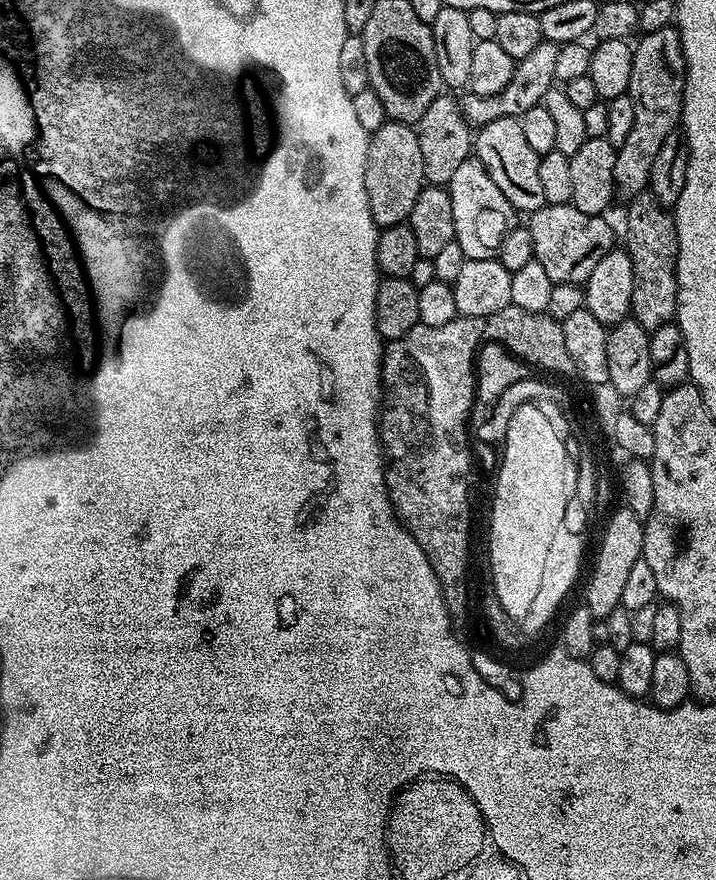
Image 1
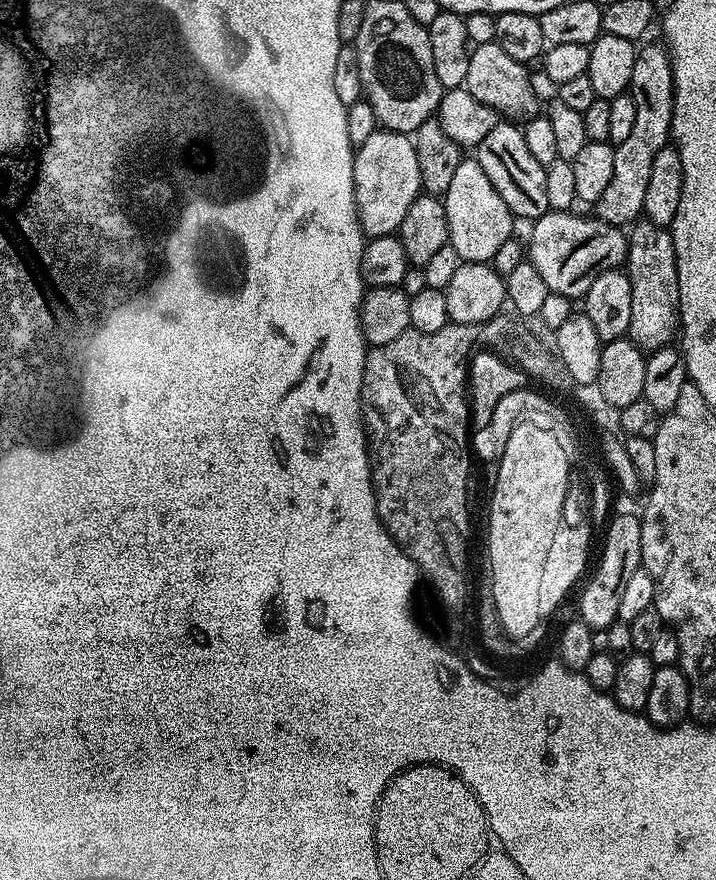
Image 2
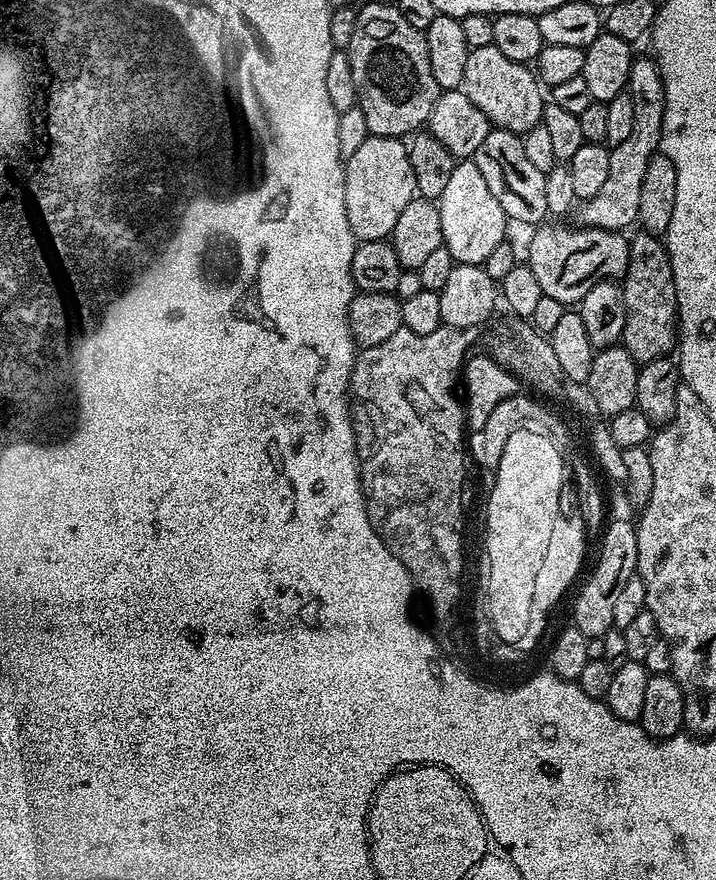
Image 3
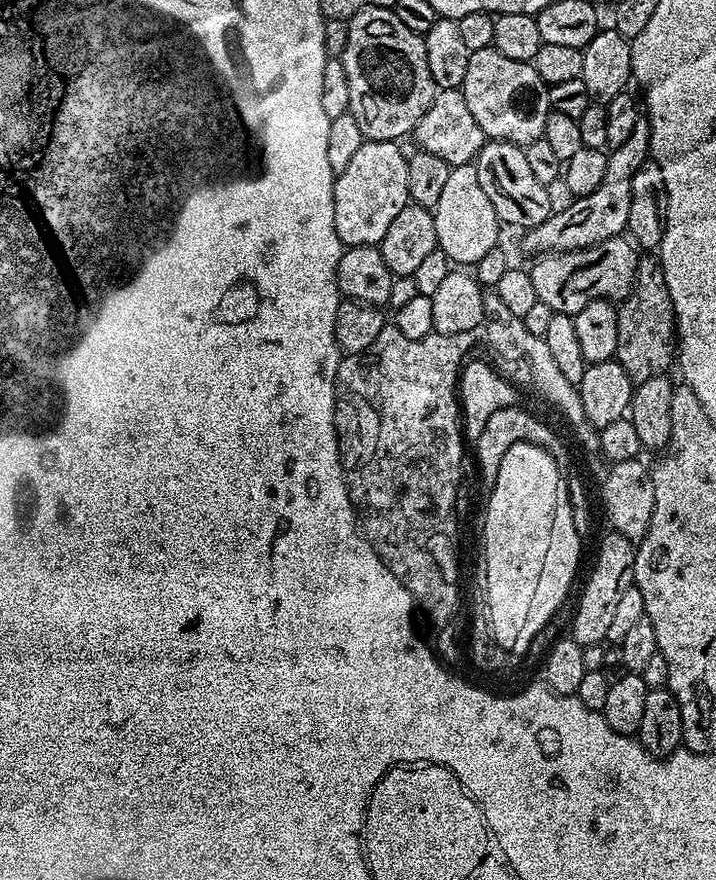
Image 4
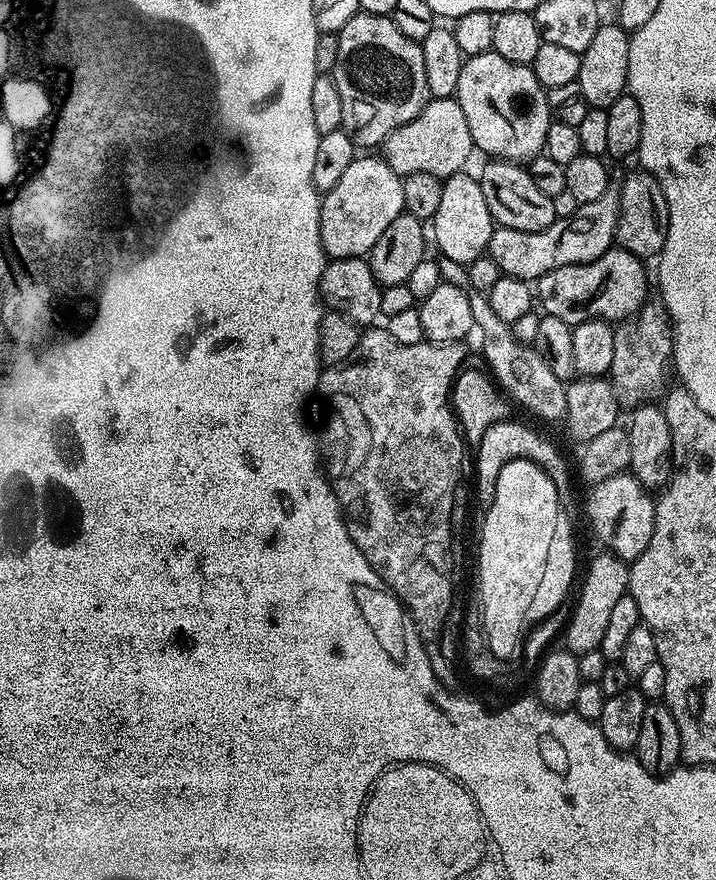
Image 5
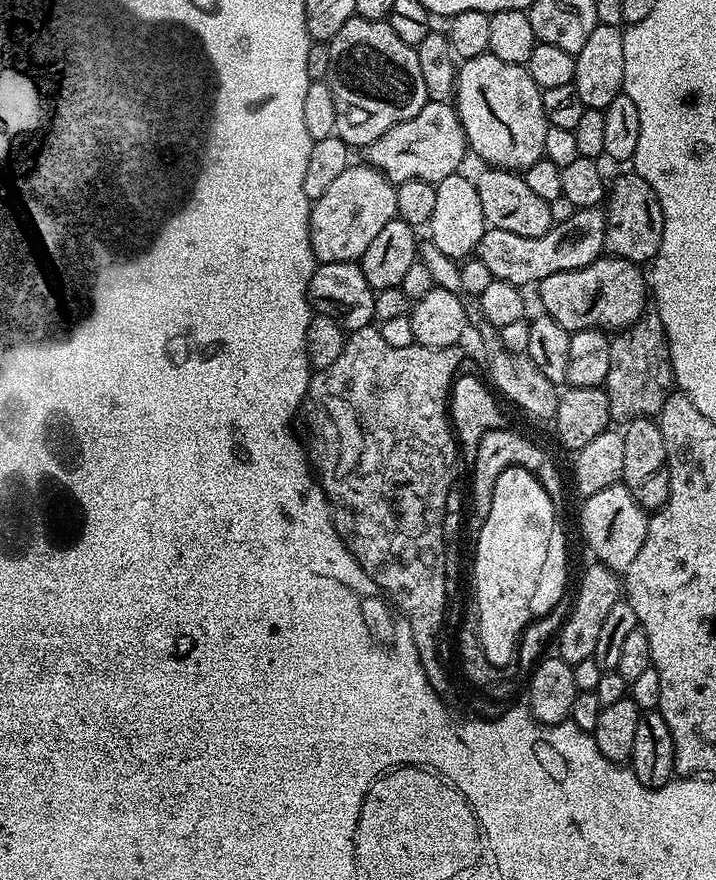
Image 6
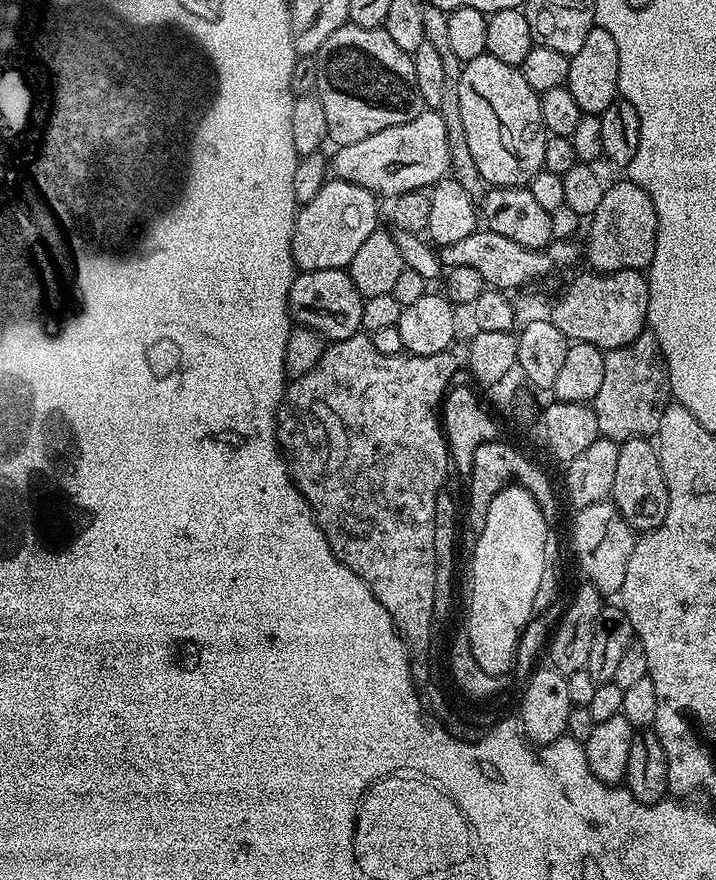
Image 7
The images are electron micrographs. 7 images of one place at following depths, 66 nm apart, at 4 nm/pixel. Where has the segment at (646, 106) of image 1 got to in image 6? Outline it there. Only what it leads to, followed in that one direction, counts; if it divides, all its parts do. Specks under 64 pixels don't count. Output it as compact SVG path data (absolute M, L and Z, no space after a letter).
M599 207L579 209L566 222L555 223L550 231L538 238L510 234L510 230L489 227L482 234L474 256L490 270L492 279L510 282L519 288L539 284L551 274L581 269L599 259L604 252L607 215Z

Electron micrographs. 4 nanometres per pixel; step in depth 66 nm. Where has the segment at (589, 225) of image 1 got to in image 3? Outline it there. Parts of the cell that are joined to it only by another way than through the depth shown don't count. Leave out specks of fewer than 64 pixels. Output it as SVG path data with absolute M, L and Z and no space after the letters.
M544 222L533 231L537 232L528 244L526 256L545 296L558 298L566 306L576 306L595 284L623 277L627 272L630 240L623 231L585 227L578 232L563 232L556 224L559 223Z

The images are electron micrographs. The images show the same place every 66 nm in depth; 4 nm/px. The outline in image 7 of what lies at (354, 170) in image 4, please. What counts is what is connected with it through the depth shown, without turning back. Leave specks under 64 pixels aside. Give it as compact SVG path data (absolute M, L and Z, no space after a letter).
M337 178L325 179L318 194L314 194L314 198L303 204L296 214L292 256L297 269L300 272L347 269L354 254L358 254L362 247L362 242L378 230L376 219L380 216L380 208L376 202L378 196L370 189Z

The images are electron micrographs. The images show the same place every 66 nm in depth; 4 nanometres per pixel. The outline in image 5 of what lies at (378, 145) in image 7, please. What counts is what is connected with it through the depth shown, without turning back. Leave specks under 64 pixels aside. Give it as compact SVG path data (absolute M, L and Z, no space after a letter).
M433 97L410 123L387 137L382 154L391 168L401 176L426 172L444 180L467 167L465 164L475 148L461 104L455 97Z

